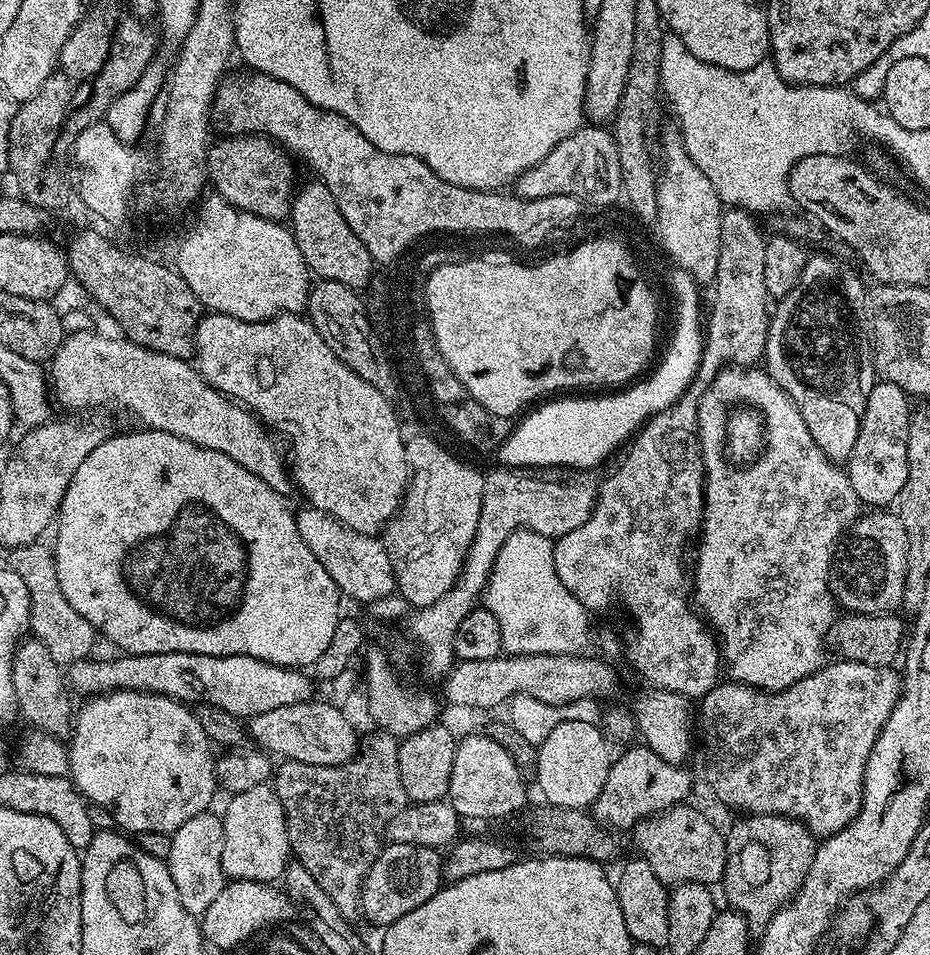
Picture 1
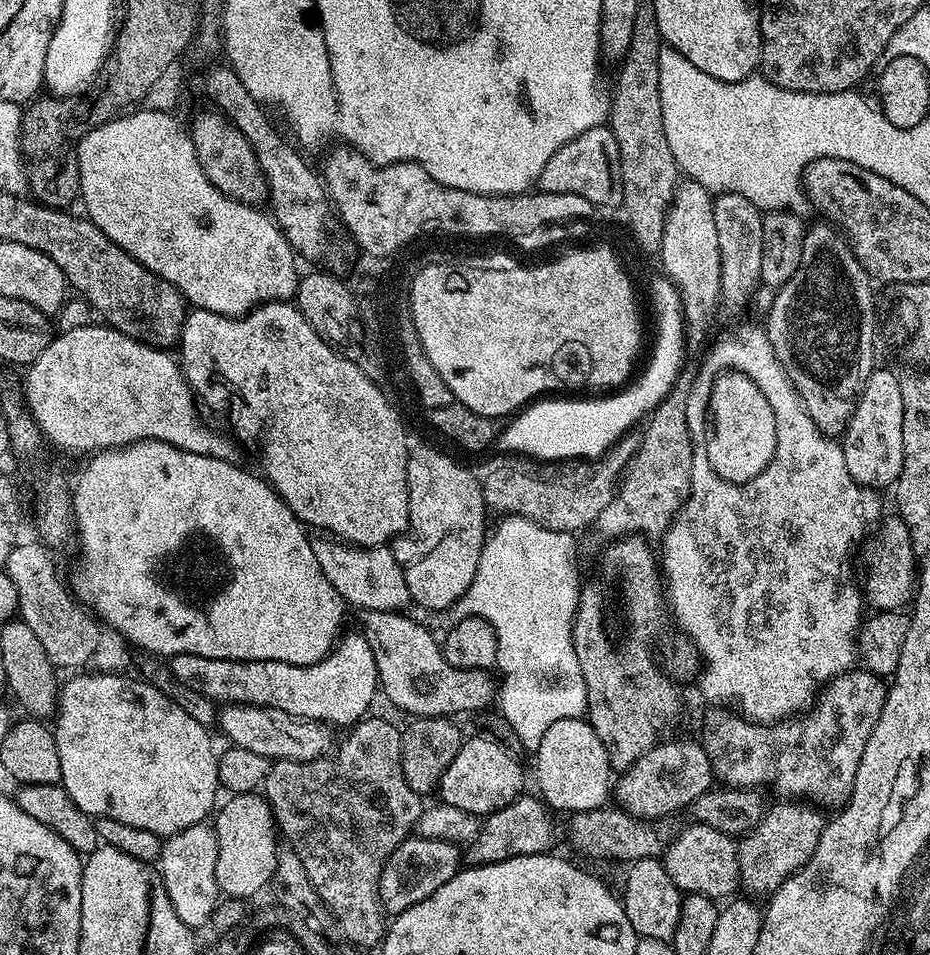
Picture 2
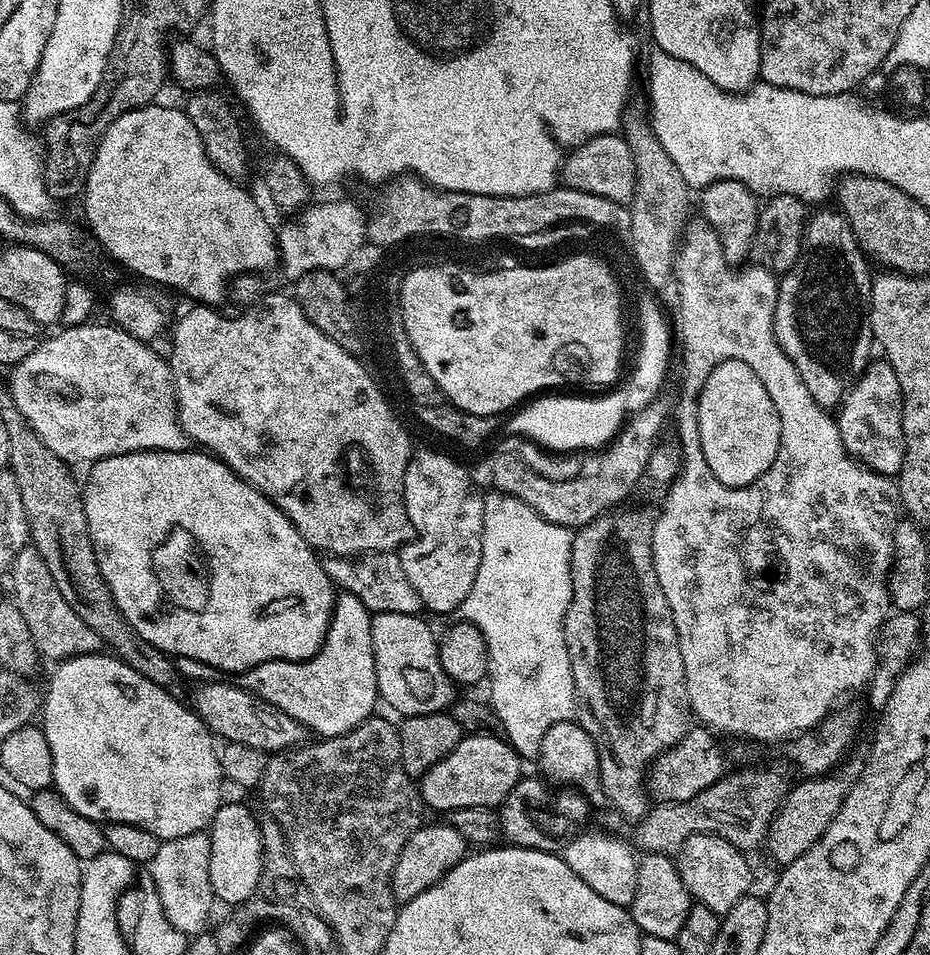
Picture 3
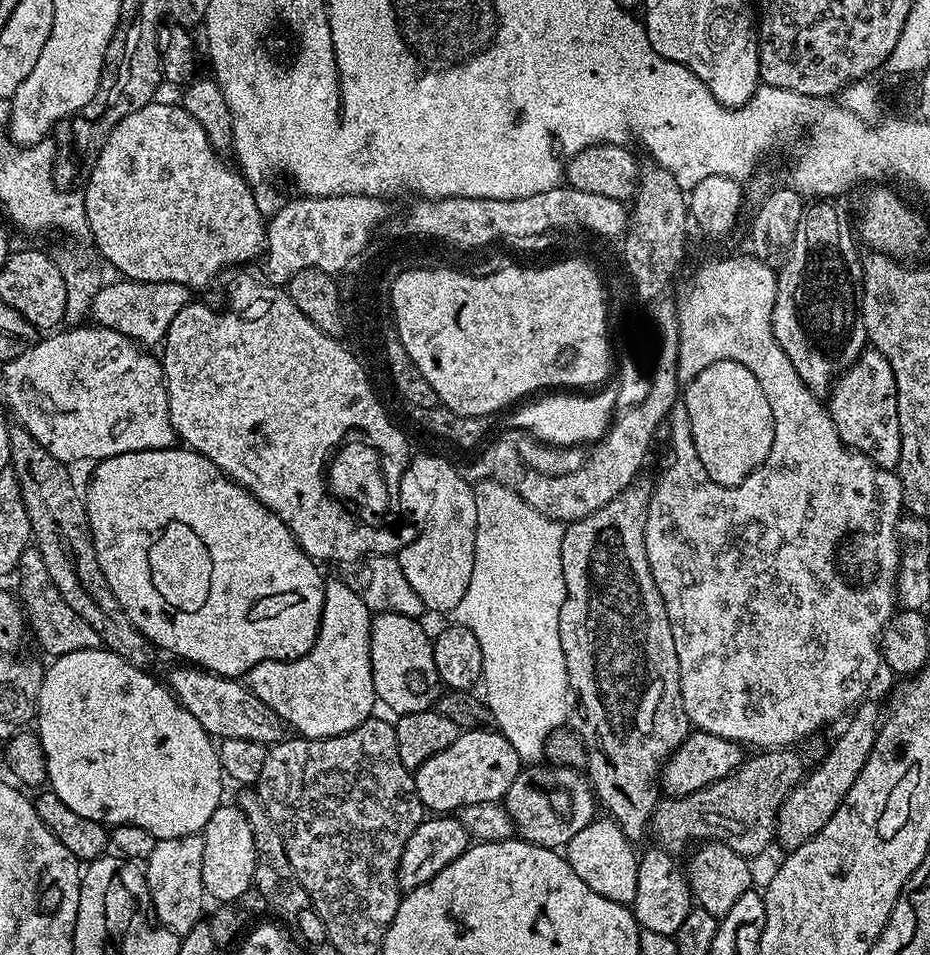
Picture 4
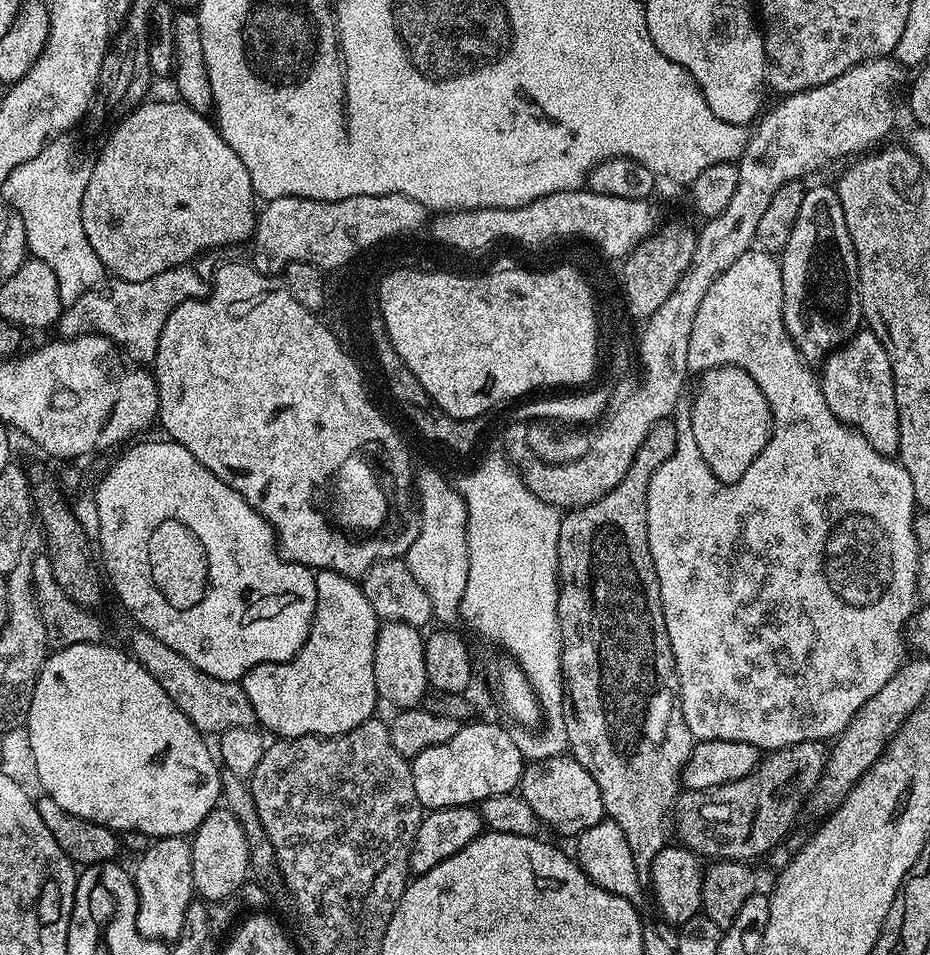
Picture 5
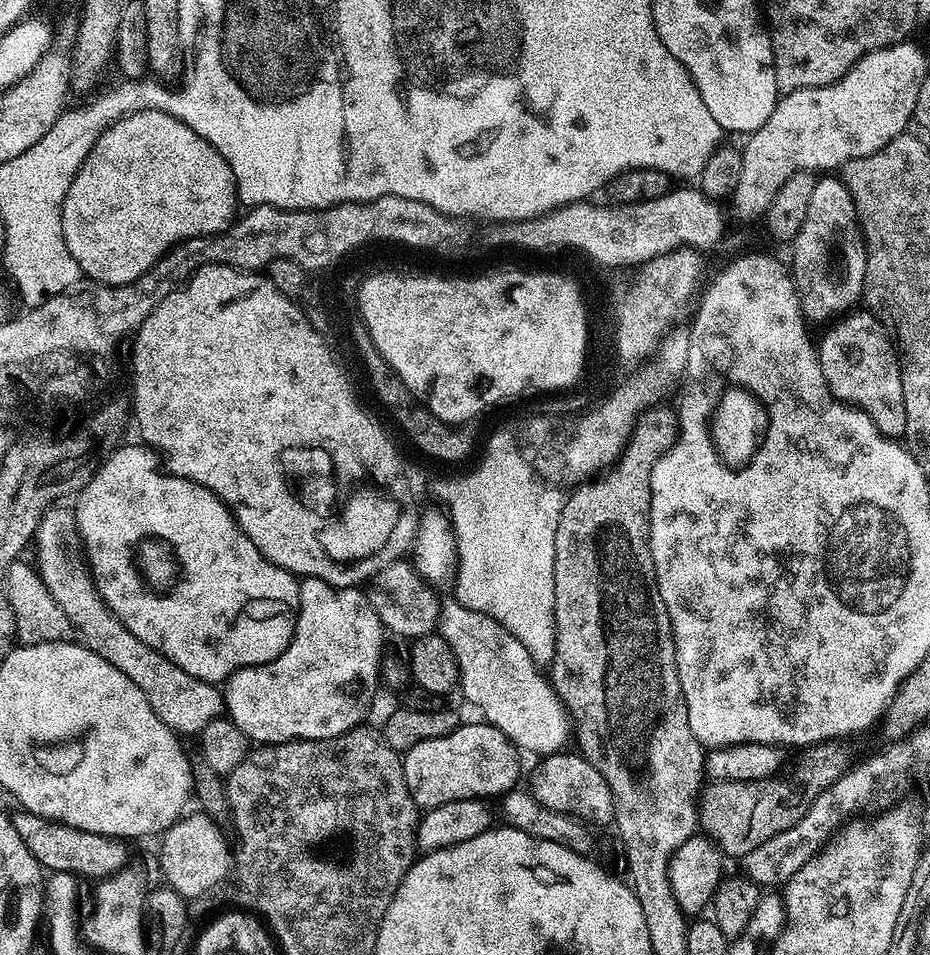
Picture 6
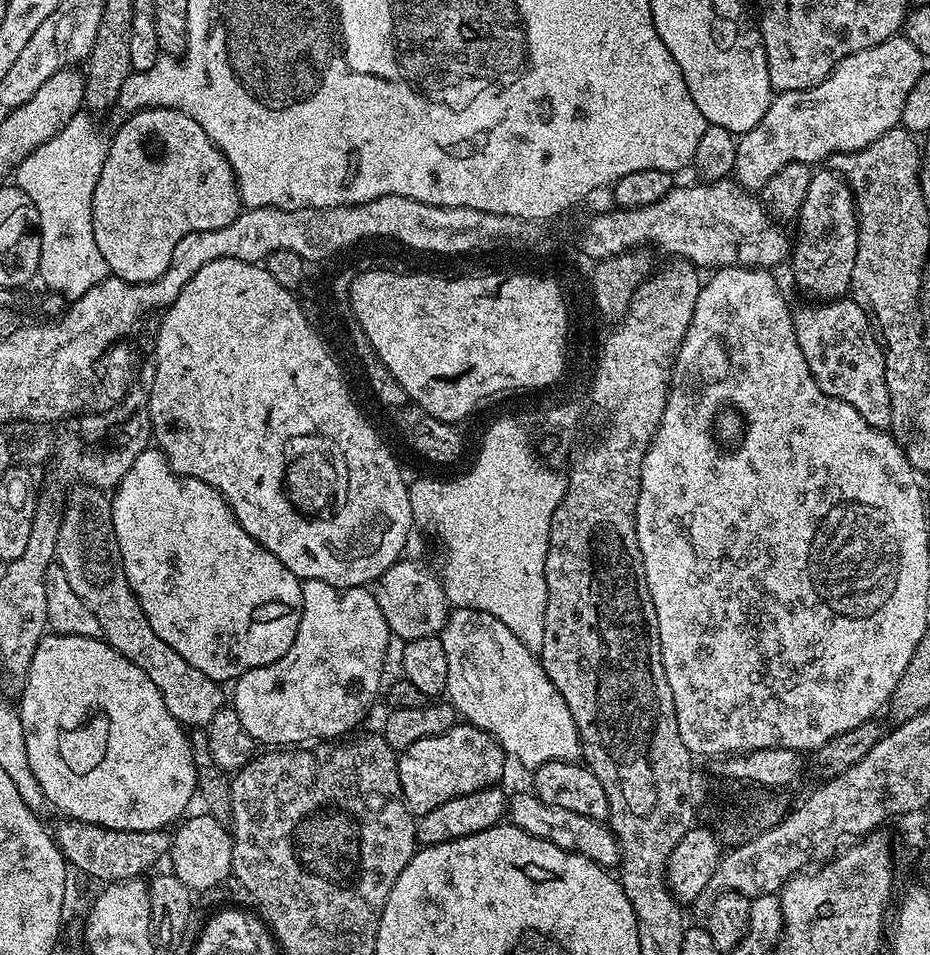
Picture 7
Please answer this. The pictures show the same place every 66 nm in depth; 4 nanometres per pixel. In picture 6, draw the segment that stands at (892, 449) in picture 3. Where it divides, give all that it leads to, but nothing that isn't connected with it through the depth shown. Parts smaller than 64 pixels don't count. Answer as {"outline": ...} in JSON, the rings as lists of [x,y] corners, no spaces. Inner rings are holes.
{"outline":[[[859,311],[837,319],[831,325],[833,328],[818,340],[822,378],[833,399],[859,409],[871,420],[878,433],[892,438],[901,427],[904,408],[894,383],[894,356],[890,351],[890,340],[871,312]]]}

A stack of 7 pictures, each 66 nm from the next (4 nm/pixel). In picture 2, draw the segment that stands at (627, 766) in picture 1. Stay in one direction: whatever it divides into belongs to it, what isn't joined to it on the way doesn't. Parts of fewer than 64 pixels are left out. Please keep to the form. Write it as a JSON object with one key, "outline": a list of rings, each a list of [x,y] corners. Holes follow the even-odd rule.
{"outline":[[[692,739],[664,743],[657,743],[656,747],[646,750],[638,762],[619,773],[620,781],[617,779],[614,784],[615,803],[642,820],[656,822],[659,816],[668,816],[679,808],[687,809],[714,784],[710,758],[706,758],[706,750],[699,742]]]}

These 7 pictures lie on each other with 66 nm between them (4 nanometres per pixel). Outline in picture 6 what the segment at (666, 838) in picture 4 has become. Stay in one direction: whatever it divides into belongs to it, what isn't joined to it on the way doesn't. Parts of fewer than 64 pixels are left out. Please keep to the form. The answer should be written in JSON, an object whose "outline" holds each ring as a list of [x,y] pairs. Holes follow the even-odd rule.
{"outline":[[[823,740],[821,744],[801,747],[796,761],[787,765],[789,768],[785,776],[775,774],[754,782],[717,780],[709,783],[698,796],[699,831],[725,857],[742,858],[750,854],[754,846],[762,846],[762,842],[774,838],[774,834],[790,830],[790,826],[806,814],[816,795],[830,787],[846,771],[849,760],[842,745],[835,740]]]}

